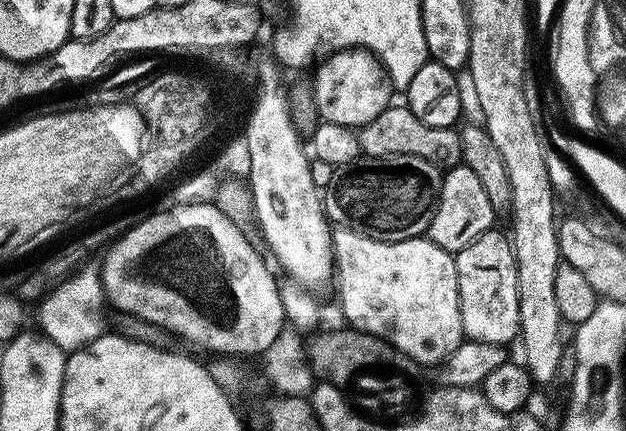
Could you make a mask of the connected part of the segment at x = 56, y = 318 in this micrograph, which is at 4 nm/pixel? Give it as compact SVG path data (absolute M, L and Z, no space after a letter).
M82 267L57 283L39 304L39 307L41 306L39 330L68 353L85 347L87 343L93 343L106 331L104 327L106 296L101 272L97 268L95 271L92 267Z

